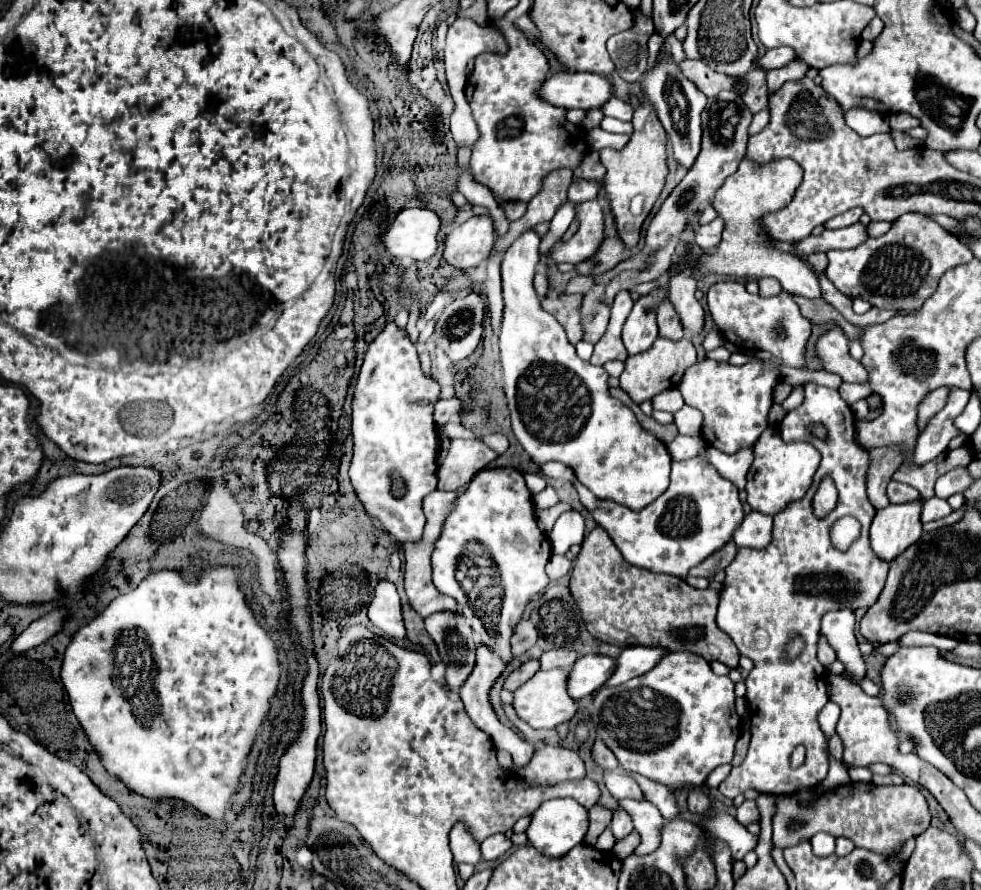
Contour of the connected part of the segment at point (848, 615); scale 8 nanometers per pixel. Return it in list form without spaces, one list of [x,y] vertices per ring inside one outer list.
[[[853,610],[827,612],[821,622],[821,634],[837,652],[837,660],[841,660],[845,664],[845,670],[849,670],[855,676],[855,680],[859,680],[865,676],[865,662],[859,652],[853,628],[855,628]]]

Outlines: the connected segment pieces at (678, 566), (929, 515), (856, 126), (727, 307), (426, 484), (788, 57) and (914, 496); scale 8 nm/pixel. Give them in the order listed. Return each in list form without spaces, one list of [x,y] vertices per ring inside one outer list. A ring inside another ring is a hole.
[[[703,456],[673,462],[669,488],[641,512],[631,512],[611,500],[597,500],[581,482],[575,482],[575,488],[583,506],[611,534],[627,562],[677,578],[687,578],[689,568],[721,550],[725,542],[731,542],[733,530],[745,518],[737,486],[723,478]]]
[[[929,498],[923,502],[923,512],[921,512],[921,522],[931,522],[931,520],[939,520],[945,518],[953,512],[953,508],[947,504],[947,500],[941,498]]]
[[[855,108],[855,110],[847,112],[845,122],[859,136],[873,136],[873,134],[889,132],[889,120],[885,114],[881,116],[879,112],[871,112],[871,110],[863,110],[863,108]]]
[[[717,282],[707,292],[707,304],[715,326],[731,344],[767,350],[781,358],[785,366],[805,368],[805,346],[811,336],[811,324],[801,316],[791,294],[781,292],[773,298],[761,298],[759,294],[749,294],[741,282]]]
[[[393,322],[385,326],[385,330],[369,344],[367,354],[363,358],[363,366],[357,376],[355,396],[353,396],[353,460],[349,468],[349,478],[359,496],[365,510],[377,518],[383,528],[397,538],[397,542],[419,542],[425,526],[425,516],[421,502],[427,494],[437,488],[437,426],[433,422],[433,404],[439,402],[439,384],[431,378],[425,378],[419,366],[419,358],[415,346],[411,344],[405,330],[399,330]],[[415,400],[429,400],[429,406],[417,406]],[[389,470],[397,470],[407,482],[407,494],[403,498],[395,498],[391,494]]]
[[[783,46],[783,48],[767,50],[767,54],[757,60],[757,64],[761,64],[761,66],[765,66],[765,68],[771,70],[771,68],[781,68],[781,66],[793,62],[795,58],[797,58],[797,54],[793,54],[793,50],[789,50],[787,46]]]
[[[891,480],[887,486],[887,498],[891,504],[903,504],[903,502],[913,502],[913,500],[921,500],[921,494],[909,486],[909,484],[901,484]]]

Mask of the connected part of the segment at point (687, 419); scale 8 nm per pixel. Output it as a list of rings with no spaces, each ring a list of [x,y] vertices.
[[[683,406],[677,414],[675,414],[675,424],[679,428],[679,434],[687,434],[687,436],[693,436],[701,430],[701,412],[697,408],[691,408],[691,406]]]

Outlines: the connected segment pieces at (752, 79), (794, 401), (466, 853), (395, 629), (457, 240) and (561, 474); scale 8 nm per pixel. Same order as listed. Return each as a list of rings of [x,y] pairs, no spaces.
[[[757,66],[757,68],[753,68],[745,76],[745,82],[747,82],[747,90],[745,90],[745,94],[741,98],[745,100],[745,104],[749,106],[749,110],[753,114],[757,114],[761,110],[767,110],[767,94],[769,94],[769,88],[765,86],[765,72]]]
[[[796,385],[789,398],[783,402],[783,408],[785,410],[791,410],[791,408],[797,408],[799,404],[802,404],[804,400],[804,386]]]
[[[457,822],[453,832],[449,834],[451,840],[451,852],[457,864],[467,862],[467,864],[477,864],[481,860],[481,850],[479,850],[479,842],[473,838],[469,826],[465,826],[465,822]]]
[[[383,580],[375,588],[375,598],[369,606],[369,620],[373,622],[375,628],[385,632],[387,636],[393,636],[393,638],[407,636],[403,616],[401,616],[401,600],[391,582]]]
[[[471,216],[467,222],[455,226],[447,240],[445,240],[445,260],[455,266],[455,268],[475,268],[479,266],[483,260],[487,260],[491,256],[491,250],[493,250],[493,242],[495,242],[495,236],[493,236],[495,228],[493,228],[493,220],[489,216]]]
[[[547,462],[541,466],[541,472],[549,478],[557,478],[557,480],[567,480],[567,482],[573,482],[575,474],[569,466],[565,464],[559,464],[559,462]]]

